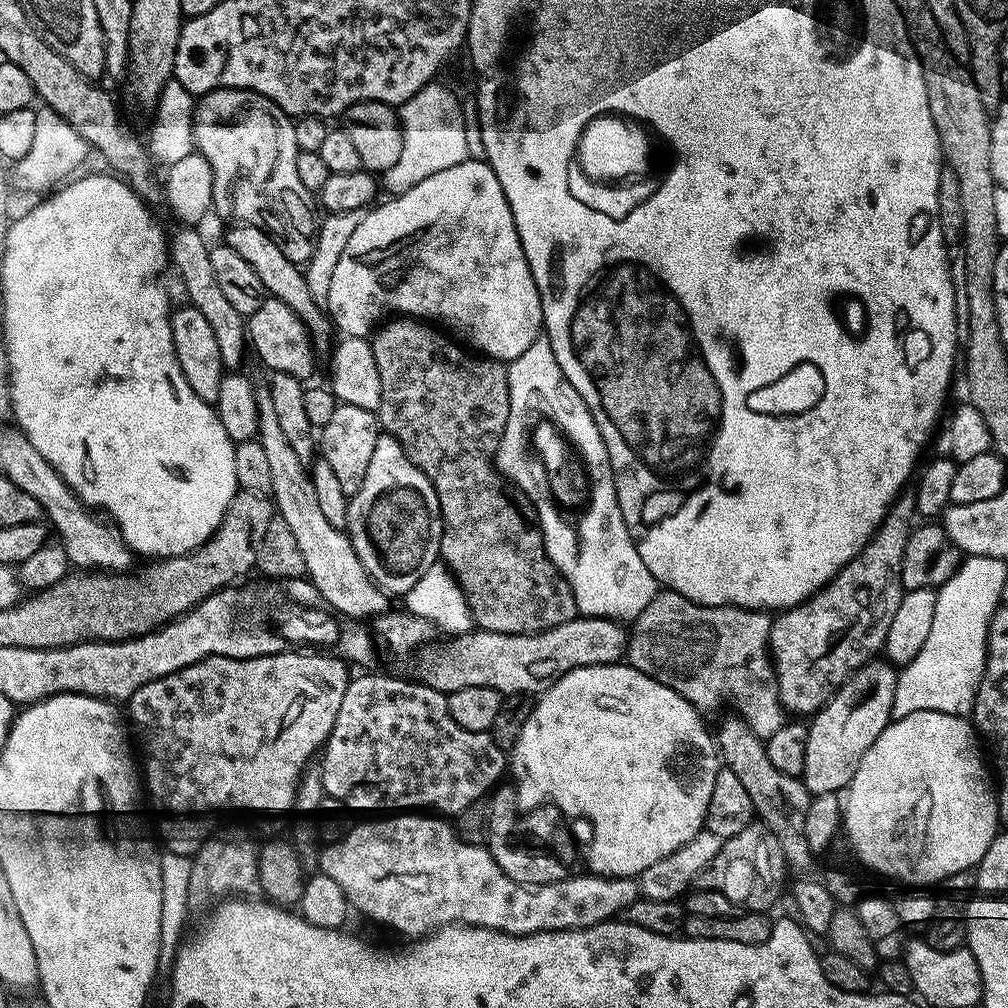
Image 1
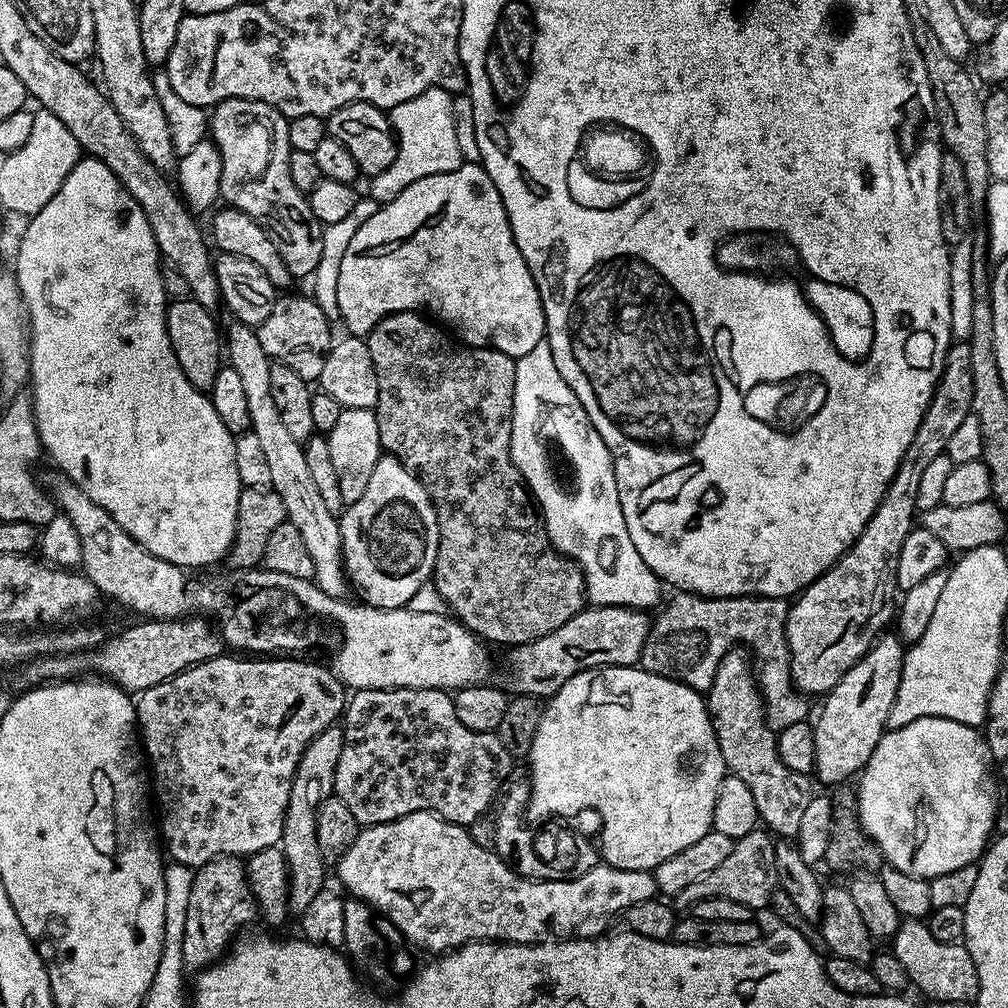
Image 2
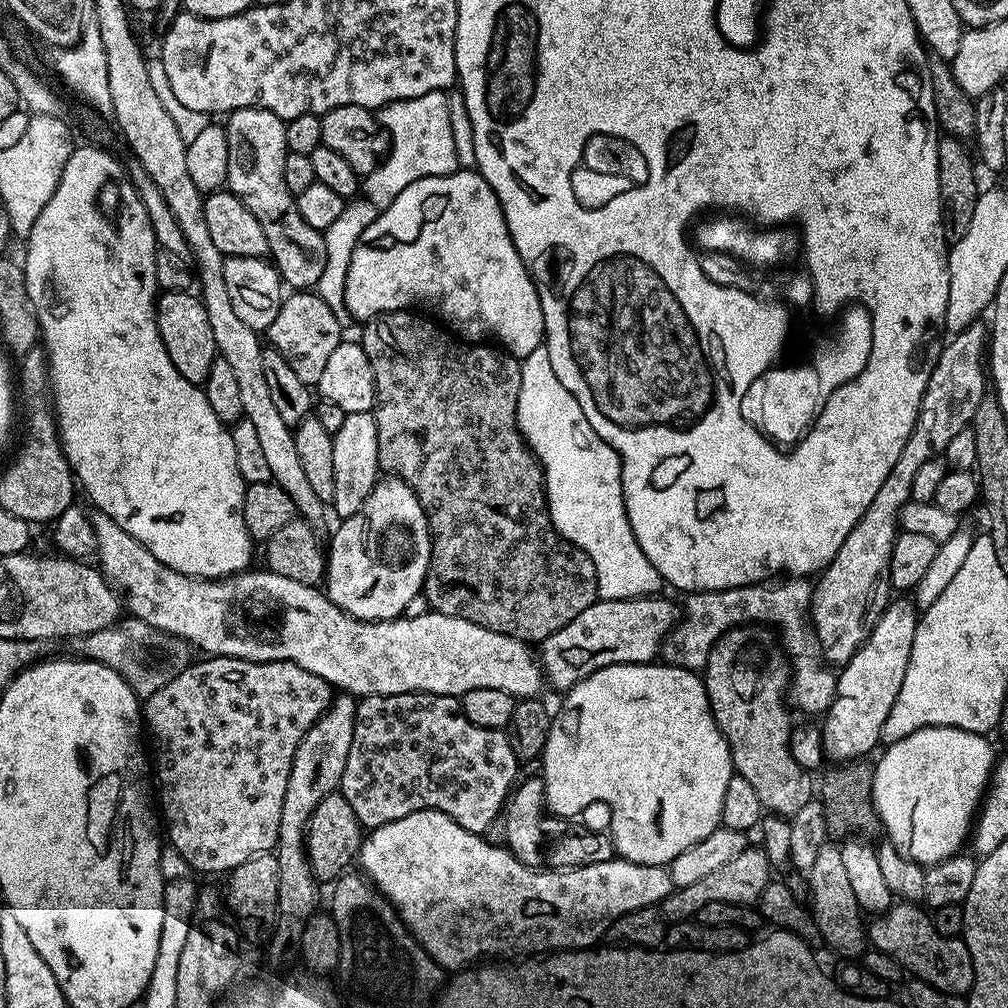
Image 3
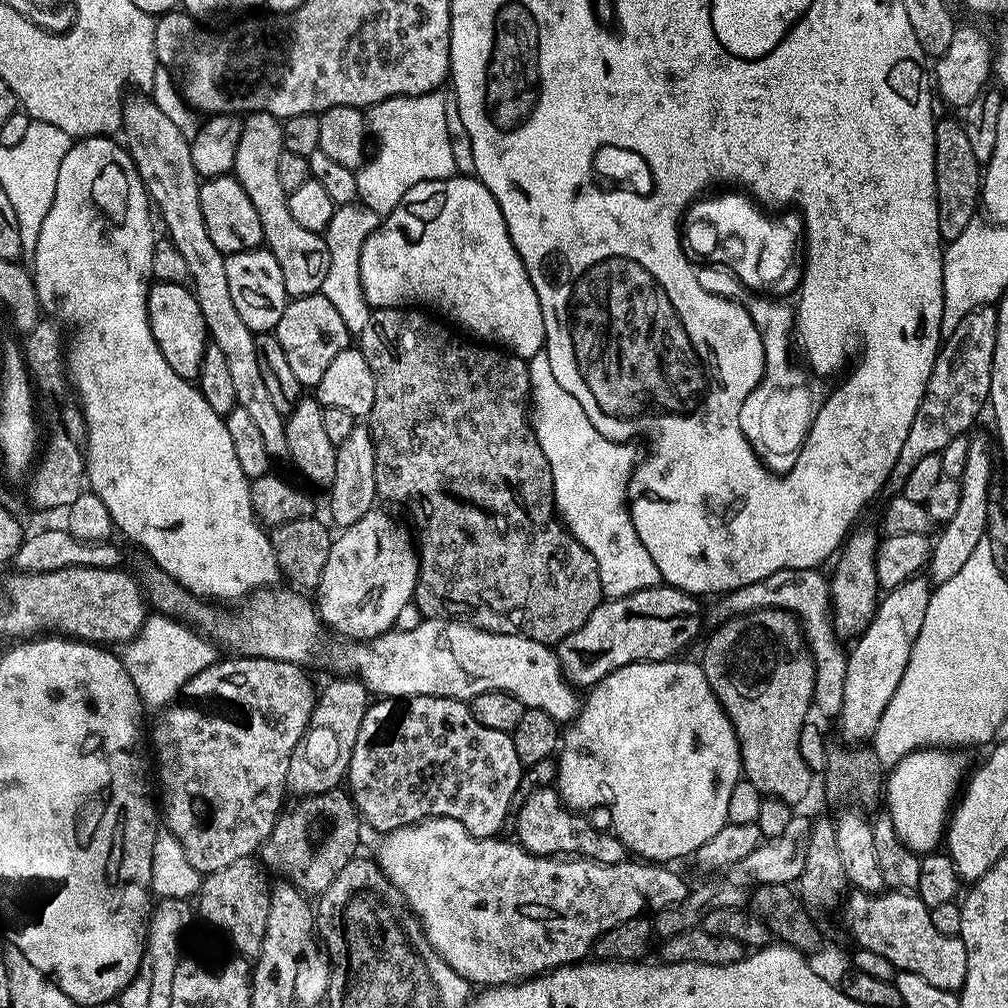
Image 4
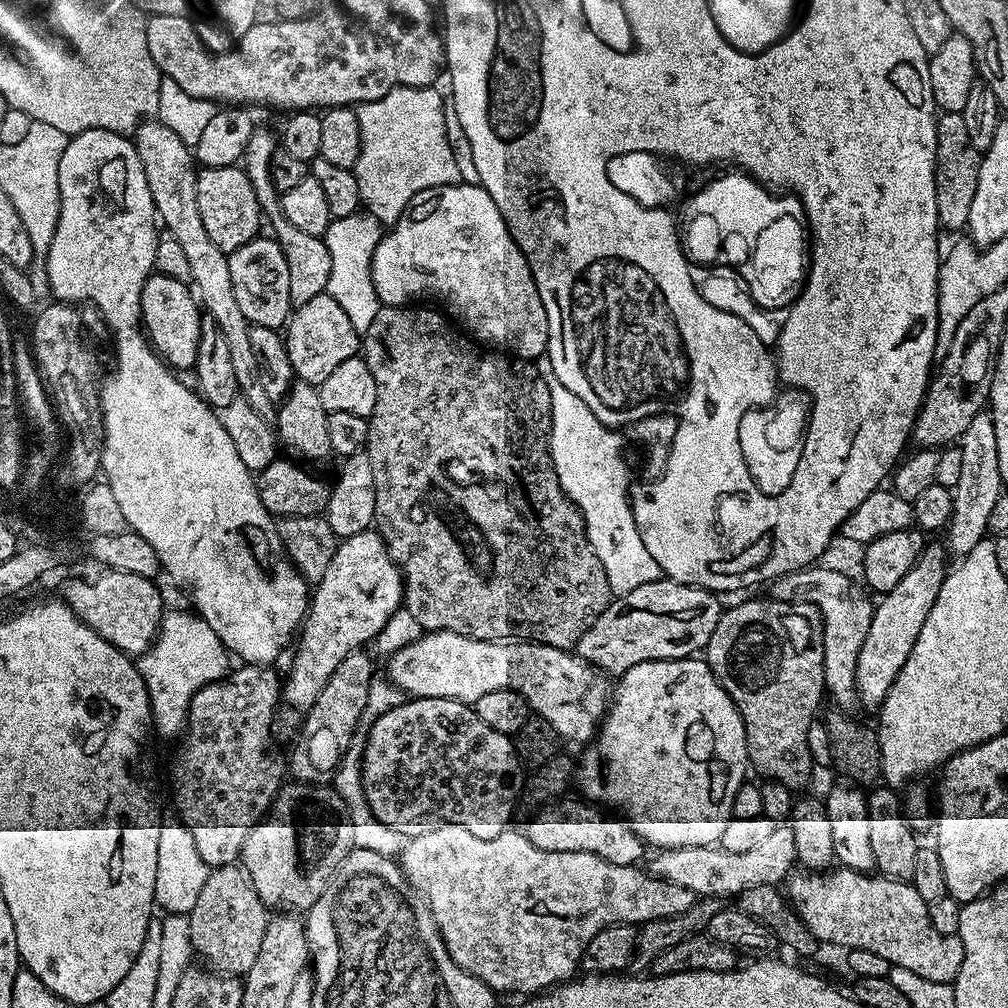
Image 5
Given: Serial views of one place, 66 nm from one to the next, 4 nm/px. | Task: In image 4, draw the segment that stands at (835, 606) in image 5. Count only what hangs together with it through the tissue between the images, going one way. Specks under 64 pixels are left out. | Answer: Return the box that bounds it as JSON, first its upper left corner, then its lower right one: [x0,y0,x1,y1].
[716,568,848,718]

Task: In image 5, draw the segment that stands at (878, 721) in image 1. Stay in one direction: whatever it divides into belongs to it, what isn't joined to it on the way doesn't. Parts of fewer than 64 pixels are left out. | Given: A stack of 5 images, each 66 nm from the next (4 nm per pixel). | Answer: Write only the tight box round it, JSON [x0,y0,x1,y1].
[856,543,946,709]

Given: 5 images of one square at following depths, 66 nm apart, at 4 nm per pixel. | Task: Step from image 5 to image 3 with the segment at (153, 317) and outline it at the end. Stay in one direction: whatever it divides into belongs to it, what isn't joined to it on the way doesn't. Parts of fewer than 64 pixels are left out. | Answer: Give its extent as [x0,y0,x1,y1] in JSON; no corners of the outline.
[156,292,218,386]

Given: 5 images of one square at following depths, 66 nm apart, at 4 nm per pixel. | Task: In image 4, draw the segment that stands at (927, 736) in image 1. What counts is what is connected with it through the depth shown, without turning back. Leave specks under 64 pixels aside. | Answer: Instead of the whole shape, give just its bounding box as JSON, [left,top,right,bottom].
[886,746,965,854]

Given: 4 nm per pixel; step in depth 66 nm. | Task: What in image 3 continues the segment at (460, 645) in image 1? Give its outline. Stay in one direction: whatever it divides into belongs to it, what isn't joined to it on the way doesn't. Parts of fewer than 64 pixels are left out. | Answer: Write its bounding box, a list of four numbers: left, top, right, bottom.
[538,595,678,690]

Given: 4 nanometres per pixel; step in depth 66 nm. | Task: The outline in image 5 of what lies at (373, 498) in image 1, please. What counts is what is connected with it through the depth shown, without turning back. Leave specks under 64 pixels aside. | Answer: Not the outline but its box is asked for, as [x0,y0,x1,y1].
[279,530,403,725]

